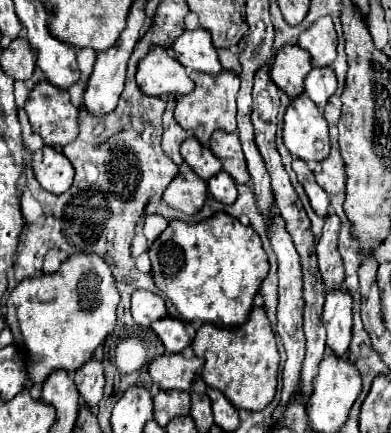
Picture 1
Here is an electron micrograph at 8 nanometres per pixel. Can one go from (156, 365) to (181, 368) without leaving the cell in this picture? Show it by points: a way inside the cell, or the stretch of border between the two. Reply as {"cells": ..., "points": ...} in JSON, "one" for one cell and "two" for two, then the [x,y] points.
{"cells":"one","points":[[169,370]]}

